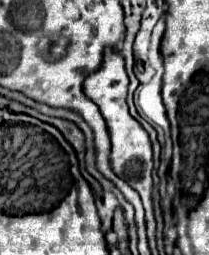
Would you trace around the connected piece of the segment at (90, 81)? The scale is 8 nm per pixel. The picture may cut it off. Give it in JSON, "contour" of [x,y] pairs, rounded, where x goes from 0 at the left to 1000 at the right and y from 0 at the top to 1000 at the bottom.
{"contour":[[[517,192],[498,216],[488,263],[402,318],[402,365],[478,420],[478,443],[507,467],[526,553],[536,553],[526,631],[536,631],[536,655],[555,663],[555,686],[574,686],[584,702],[632,718],[651,749],[670,749],[670,773],[699,820],[699,882],[708,898],[746,898],[737,820],[727,820],[727,733],[737,733],[727,718],[727,561],[689,498],[612,443],[603,357],[612,357],[612,294],[593,271],[593,231],[565,200]]]}

